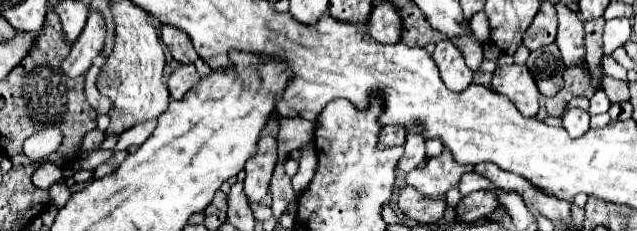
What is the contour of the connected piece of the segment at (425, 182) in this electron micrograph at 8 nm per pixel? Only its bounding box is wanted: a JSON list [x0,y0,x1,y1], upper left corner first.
[405,148,467,198]

